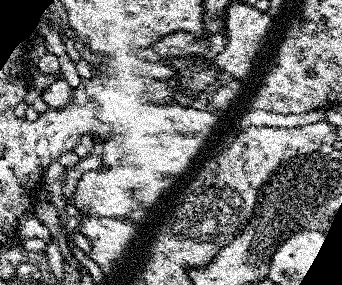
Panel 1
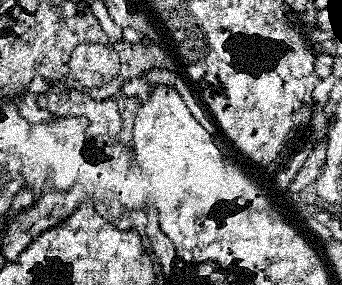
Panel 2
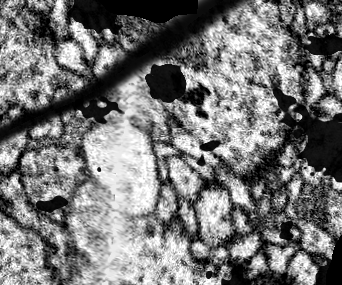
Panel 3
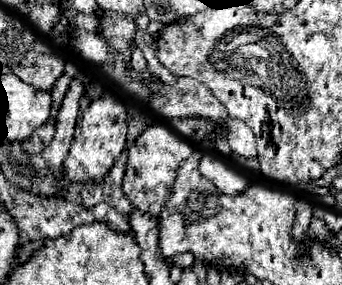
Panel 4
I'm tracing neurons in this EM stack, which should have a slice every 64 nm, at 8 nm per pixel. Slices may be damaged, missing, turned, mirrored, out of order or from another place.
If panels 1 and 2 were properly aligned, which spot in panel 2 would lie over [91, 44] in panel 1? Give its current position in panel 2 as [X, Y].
[157, 275]

